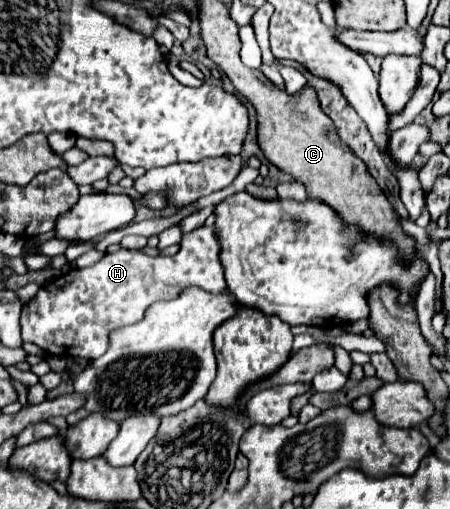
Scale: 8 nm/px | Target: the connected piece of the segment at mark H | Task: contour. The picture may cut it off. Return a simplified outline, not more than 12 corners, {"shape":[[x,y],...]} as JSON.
{"shape":[[214,225],[172,257],[106,253],[56,277],[22,341],[92,361],[190,285],[226,289]]}

